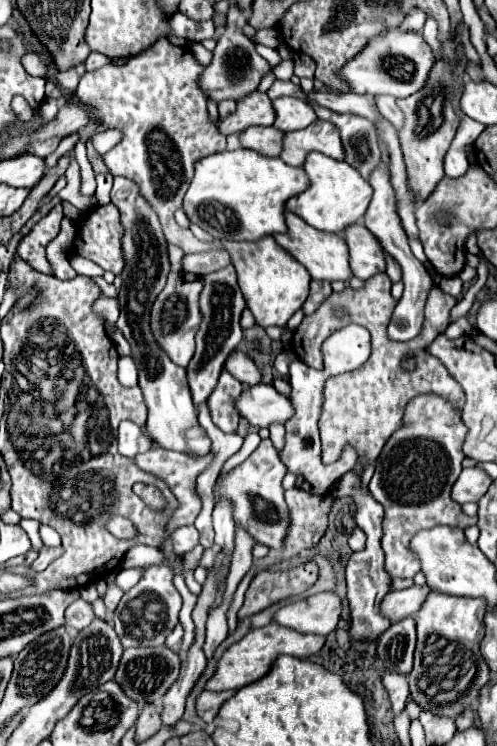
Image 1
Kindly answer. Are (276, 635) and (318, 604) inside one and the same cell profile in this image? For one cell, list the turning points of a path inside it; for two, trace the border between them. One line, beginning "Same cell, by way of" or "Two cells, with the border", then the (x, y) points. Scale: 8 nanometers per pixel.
Two cells, with the border (273, 621), (277, 622), (280, 626), (291, 628), (292, 630), (296, 630), (296, 632), (301, 632), (302, 634), (317, 634), (327, 637)

